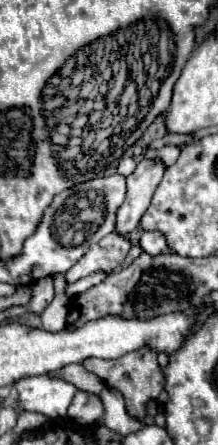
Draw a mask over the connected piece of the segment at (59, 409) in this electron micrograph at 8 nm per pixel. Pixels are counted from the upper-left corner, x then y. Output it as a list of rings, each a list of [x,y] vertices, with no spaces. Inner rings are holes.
[[[52,374],[22,378],[16,382],[16,388],[16,406],[20,410],[42,412],[48,418],[62,418],[78,392],[78,388],[72,382]]]

